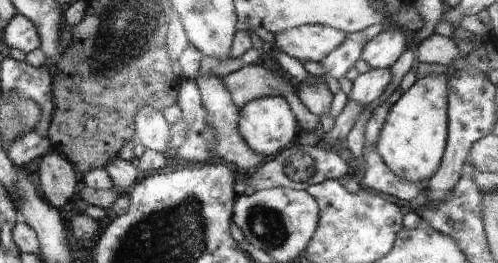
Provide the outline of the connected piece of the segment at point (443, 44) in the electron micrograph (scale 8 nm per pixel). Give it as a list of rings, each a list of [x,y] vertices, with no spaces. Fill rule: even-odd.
[[[432,34],[413,47],[415,59],[420,62],[428,62],[428,64],[450,65],[462,56],[462,52],[453,38],[437,34]]]

